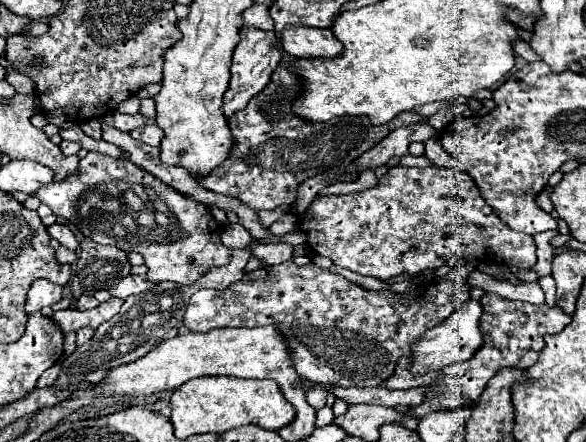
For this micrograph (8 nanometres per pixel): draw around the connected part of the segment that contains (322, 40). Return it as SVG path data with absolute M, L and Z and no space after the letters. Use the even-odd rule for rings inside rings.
M287 27L281 33L281 43L293 57L337 57L343 51L331 29Z

